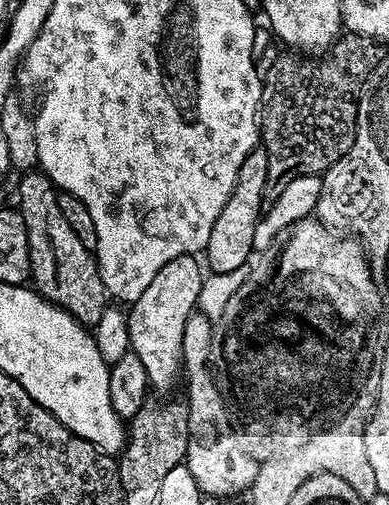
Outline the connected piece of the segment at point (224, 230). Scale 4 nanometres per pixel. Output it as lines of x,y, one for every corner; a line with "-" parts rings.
258,145
242,161
242,169
238,169
238,177
226,205
222,205
222,213
218,213
218,221
214,221
214,229
210,229
210,241
206,248
208,263
207,270
214,274
230,273
239,266
247,264
254,255
254,229
258,225
262,208
266,200
266,173
268,172
268,158
266,148

